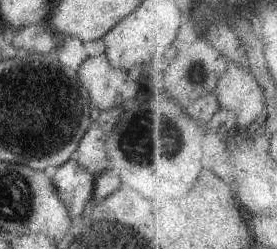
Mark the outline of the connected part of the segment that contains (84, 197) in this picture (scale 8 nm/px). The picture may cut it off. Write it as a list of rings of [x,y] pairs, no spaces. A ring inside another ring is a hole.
[[[71,159],[61,165],[53,176],[53,186],[67,206],[71,218],[79,216],[85,204],[93,198],[95,177],[84,166]]]

